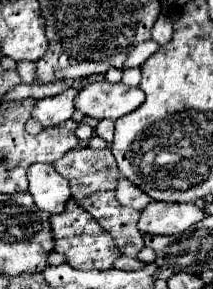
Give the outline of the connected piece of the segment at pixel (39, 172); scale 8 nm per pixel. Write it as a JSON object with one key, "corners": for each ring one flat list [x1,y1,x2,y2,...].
{"corners":[[35,163,28,168,28,192,38,210,60,214,70,198,68,182,54,170,52,164]]}

